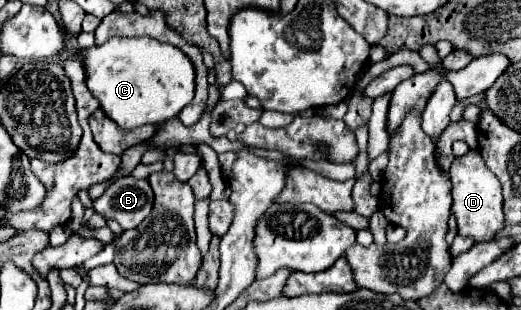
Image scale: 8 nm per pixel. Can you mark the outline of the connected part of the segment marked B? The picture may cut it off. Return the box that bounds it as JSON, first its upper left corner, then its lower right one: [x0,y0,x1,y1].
[93,176,153,230]

